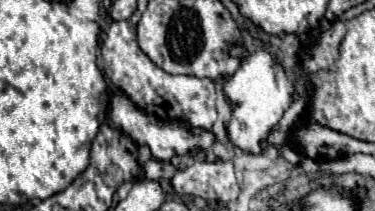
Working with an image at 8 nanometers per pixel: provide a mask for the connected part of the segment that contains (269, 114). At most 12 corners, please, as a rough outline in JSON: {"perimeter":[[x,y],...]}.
{"perimeter":[[230,52],[242,64],[224,84],[236,104],[228,138],[258,142],[292,104],[294,84],[268,52]]}

